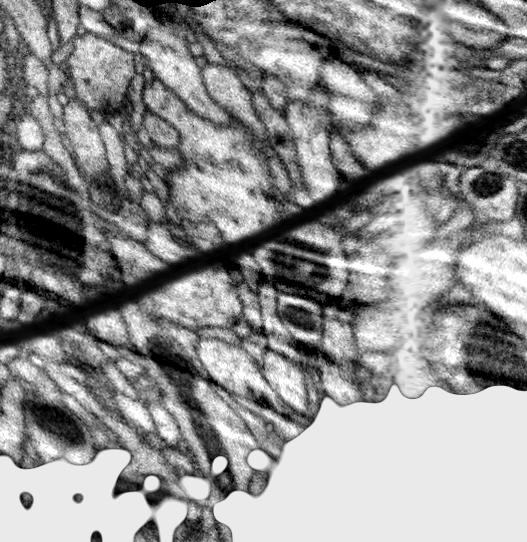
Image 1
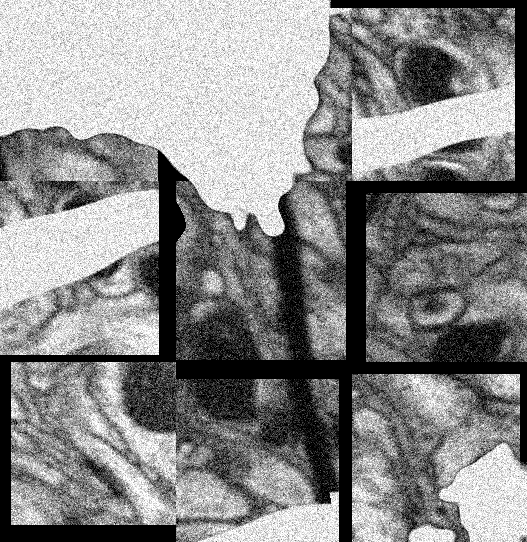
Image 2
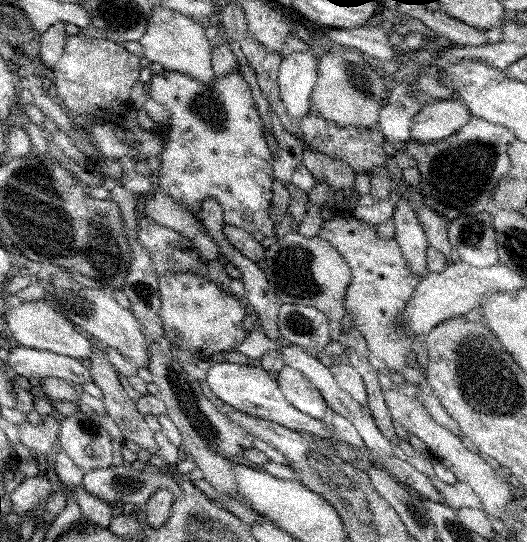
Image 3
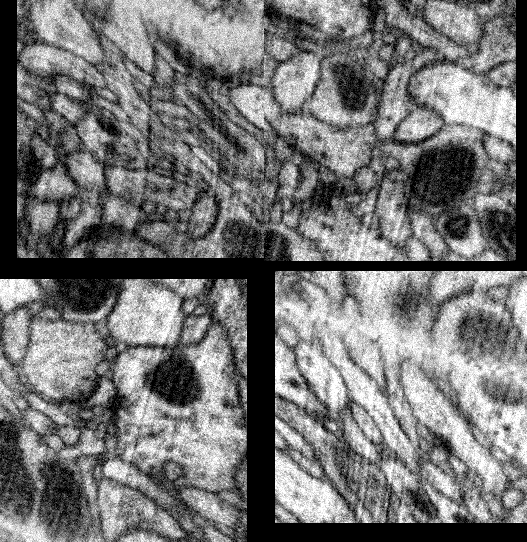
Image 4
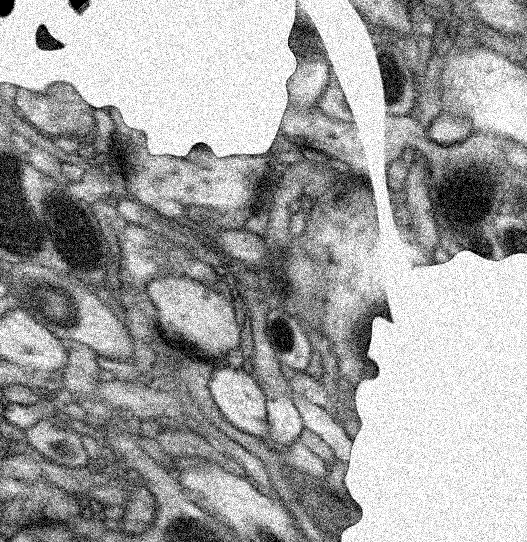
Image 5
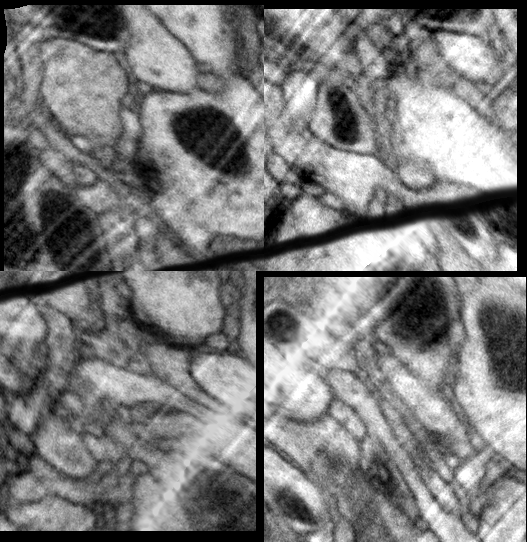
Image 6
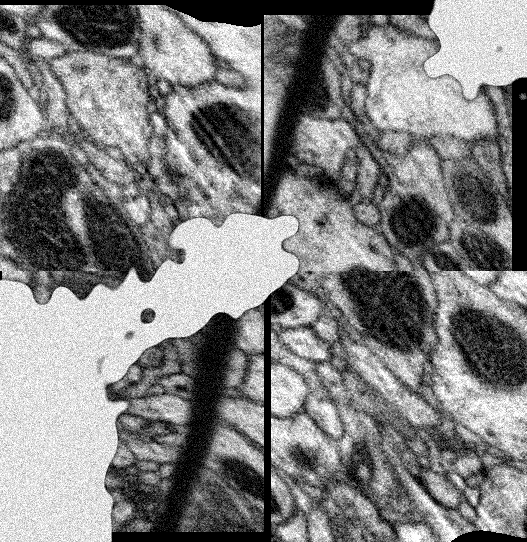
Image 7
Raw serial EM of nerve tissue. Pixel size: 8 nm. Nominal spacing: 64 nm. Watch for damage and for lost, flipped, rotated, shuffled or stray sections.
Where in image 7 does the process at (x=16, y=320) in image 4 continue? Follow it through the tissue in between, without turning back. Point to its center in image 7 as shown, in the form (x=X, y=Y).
(x=55, y=107)

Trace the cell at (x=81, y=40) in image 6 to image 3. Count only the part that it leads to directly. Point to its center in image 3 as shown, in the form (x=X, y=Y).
(x=118, y=10)

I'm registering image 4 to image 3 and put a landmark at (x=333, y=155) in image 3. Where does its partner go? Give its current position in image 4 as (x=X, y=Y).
(x=321, y=156)

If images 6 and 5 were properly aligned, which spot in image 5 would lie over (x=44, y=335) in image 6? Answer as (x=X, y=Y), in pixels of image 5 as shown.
(x=62, y=366)

